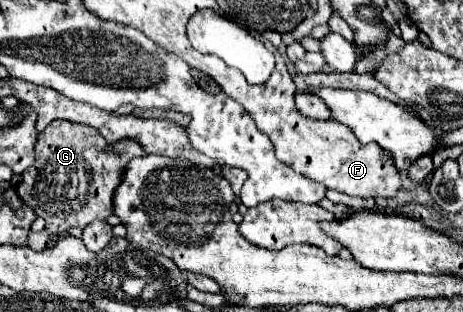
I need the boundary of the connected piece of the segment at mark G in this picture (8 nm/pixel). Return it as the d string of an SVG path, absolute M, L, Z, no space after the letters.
M52 121L36 141L36 163L22 173L22 185L16 189L20 199L46 221L46 229L60 235L72 227L86 227L96 219L112 215L112 193L124 177L128 161L144 157L142 145L132 139L116 143L104 141L96 129L72 121Z

